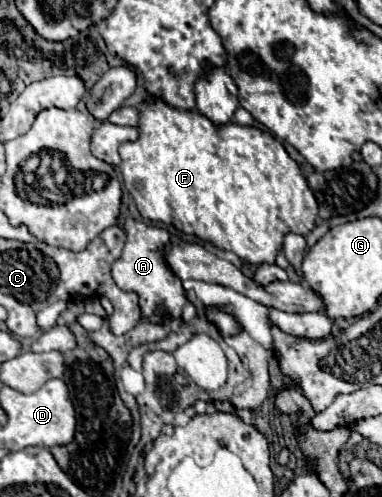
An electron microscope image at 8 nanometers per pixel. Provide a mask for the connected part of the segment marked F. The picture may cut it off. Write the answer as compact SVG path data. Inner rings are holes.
M154 99L154 103L140 113L138 129L138 141L120 147L120 169L124 185L144 219L174 225L178 231L196 235L218 249L232 251L244 263L252 265L274 263L276 255L282 251L284 235L298 233L306 237L314 229L318 217L314 193L302 177L296 161L290 159L282 143L270 137L270 133L236 123L216 127L200 113L172 109L160 99Z

